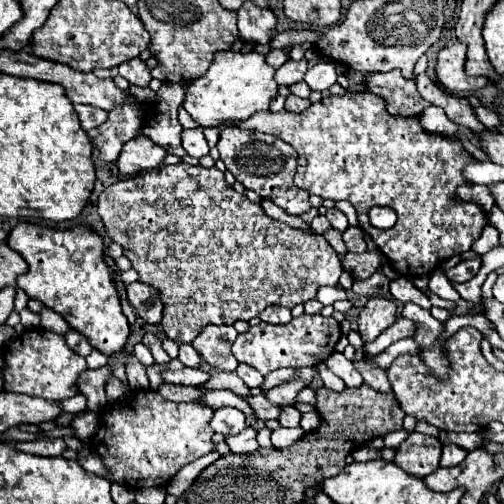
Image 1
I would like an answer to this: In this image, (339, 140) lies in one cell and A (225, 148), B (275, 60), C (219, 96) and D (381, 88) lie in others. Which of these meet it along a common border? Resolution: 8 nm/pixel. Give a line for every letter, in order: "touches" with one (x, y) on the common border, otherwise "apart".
A: touches (283, 141)
B: apart
C: touches (250, 117)
D: touches (387, 110)

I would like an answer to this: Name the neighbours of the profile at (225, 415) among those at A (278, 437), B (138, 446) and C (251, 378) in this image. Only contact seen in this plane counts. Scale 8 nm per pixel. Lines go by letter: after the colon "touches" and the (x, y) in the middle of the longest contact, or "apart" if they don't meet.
A: apart
B: touches (210, 423)
C: apart

